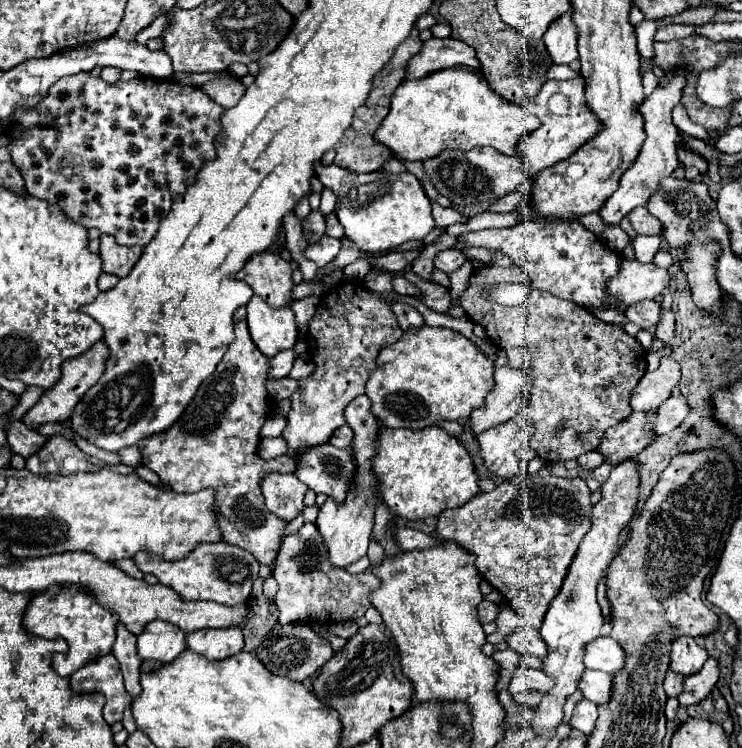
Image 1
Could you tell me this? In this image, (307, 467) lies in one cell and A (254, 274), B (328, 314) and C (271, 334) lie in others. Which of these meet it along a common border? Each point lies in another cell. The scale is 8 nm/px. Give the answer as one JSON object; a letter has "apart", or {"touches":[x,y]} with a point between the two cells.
{"A":"apart","B":{"touches":[310,447]},"C":"apart"}

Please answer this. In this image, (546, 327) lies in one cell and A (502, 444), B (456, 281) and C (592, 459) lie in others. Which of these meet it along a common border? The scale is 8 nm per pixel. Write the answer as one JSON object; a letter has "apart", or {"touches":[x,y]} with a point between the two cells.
{"A":{"touches":[531,425]},"B":{"touches":[465,287]},"C":{"touches":[586,452]}}

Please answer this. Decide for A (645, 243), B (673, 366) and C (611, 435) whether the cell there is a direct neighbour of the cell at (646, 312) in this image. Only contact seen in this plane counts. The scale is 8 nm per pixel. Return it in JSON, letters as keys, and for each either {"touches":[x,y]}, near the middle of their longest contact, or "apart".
{"A":"apart","B":"apart","C":"apart"}

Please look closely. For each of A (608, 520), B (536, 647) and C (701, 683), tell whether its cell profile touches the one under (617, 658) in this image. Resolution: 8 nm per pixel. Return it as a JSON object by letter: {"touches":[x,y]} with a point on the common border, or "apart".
{"A":{"touches":[584,650]},"B":"apart","C":"apart"}

